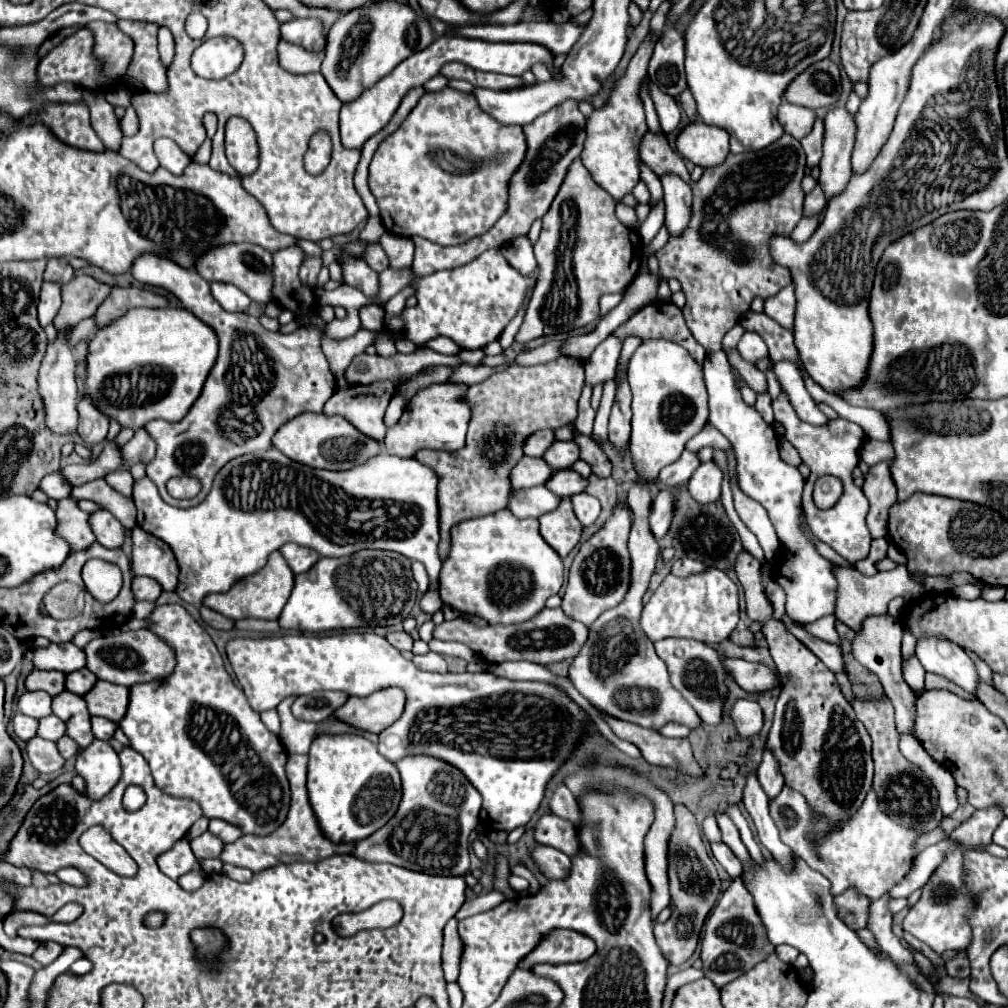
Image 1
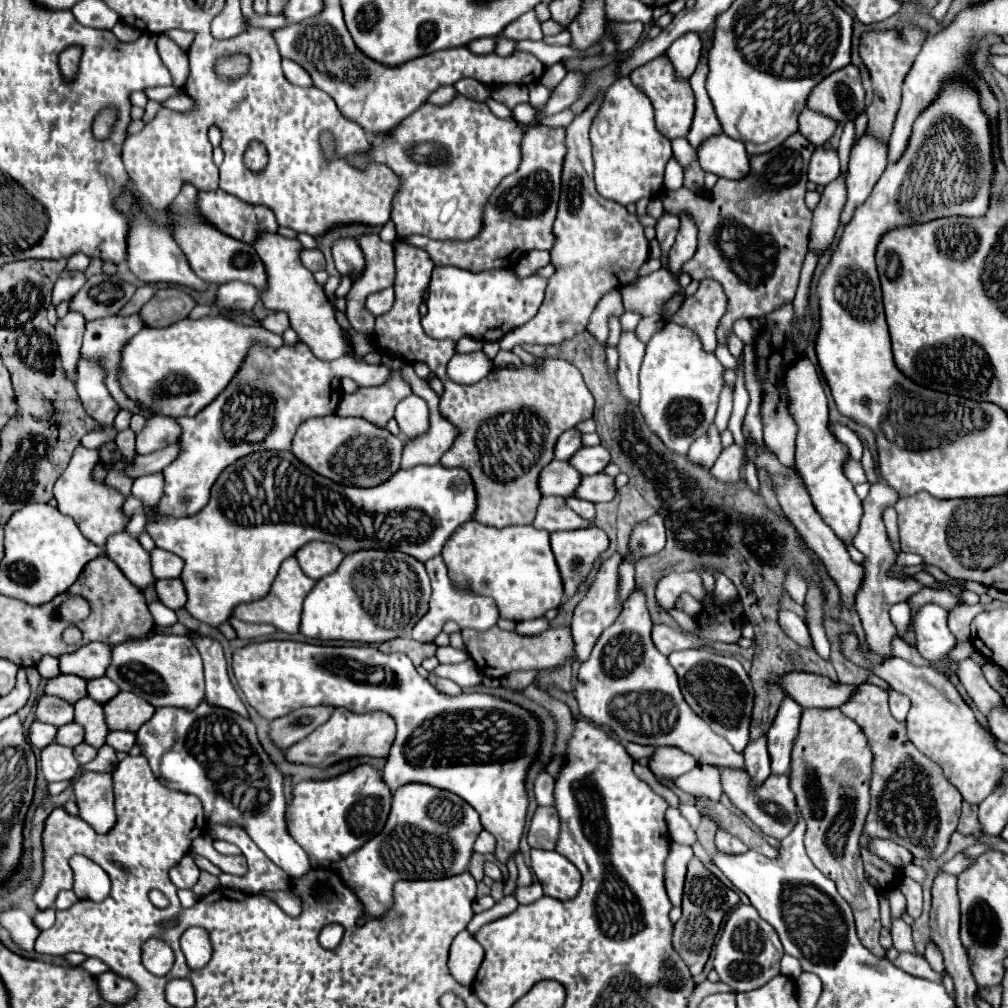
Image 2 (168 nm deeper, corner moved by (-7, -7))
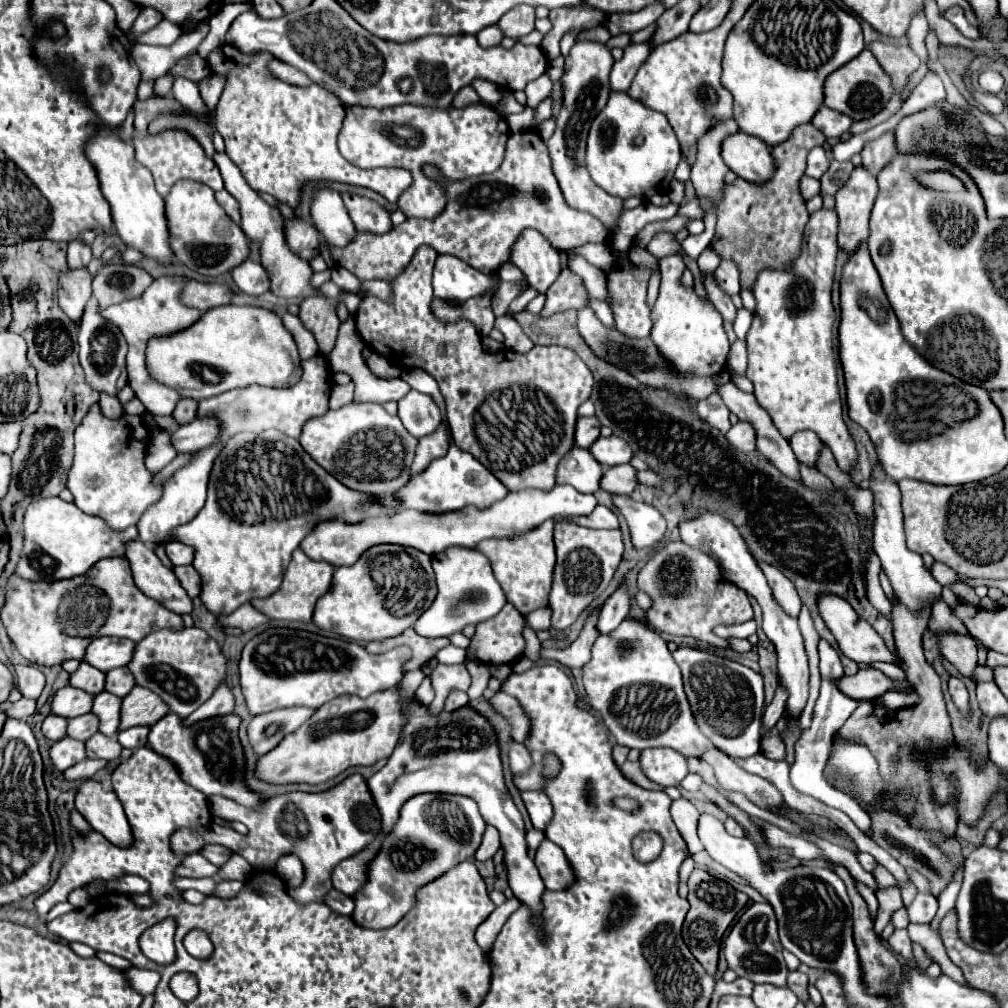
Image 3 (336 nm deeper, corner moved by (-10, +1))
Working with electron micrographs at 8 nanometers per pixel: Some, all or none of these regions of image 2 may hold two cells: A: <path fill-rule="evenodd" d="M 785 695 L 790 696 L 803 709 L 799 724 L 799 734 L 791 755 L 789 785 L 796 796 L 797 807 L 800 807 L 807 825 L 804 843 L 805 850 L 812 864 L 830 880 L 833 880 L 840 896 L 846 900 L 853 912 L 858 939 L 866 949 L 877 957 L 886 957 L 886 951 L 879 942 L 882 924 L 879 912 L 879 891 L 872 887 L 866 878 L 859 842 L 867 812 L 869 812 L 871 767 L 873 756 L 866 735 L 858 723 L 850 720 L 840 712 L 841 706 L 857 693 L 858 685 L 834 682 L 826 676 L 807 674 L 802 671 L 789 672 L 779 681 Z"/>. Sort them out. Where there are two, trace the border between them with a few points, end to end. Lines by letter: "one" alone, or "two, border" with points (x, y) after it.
A: two, border (838, 708), (807, 707), (803, 709)

